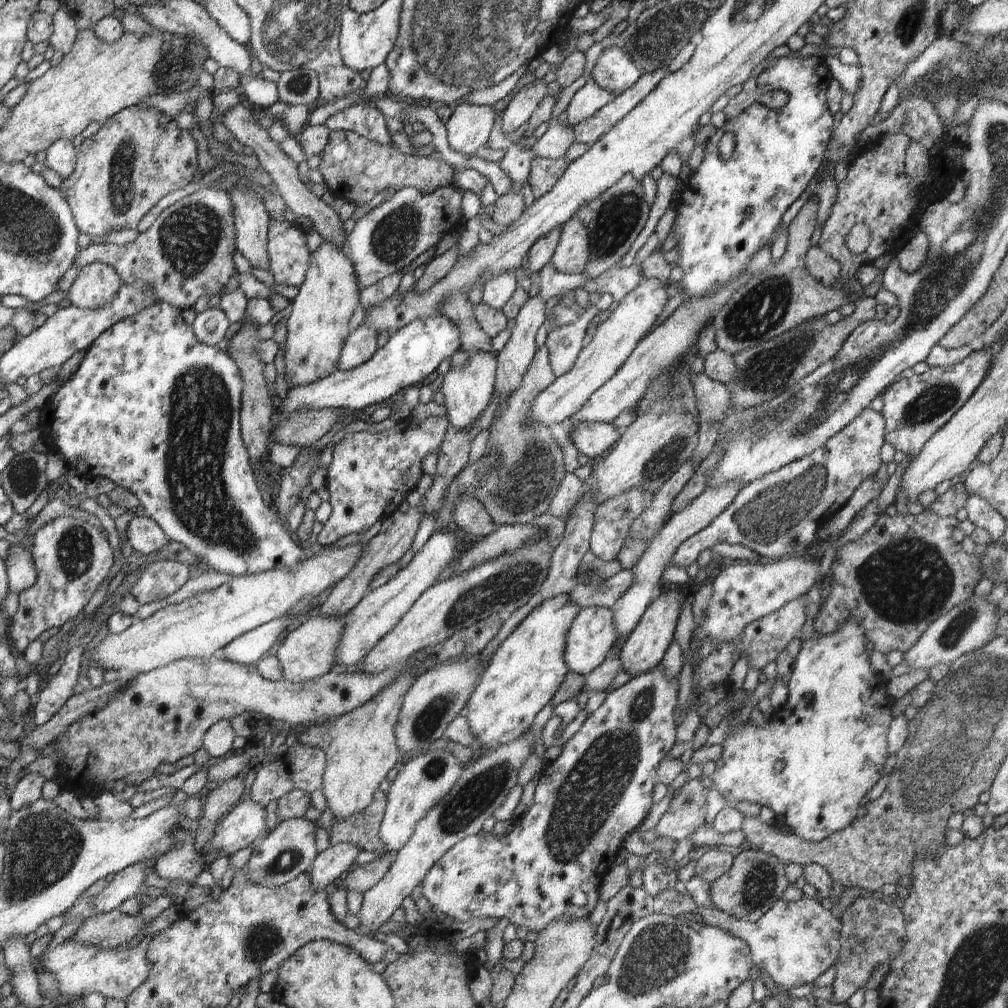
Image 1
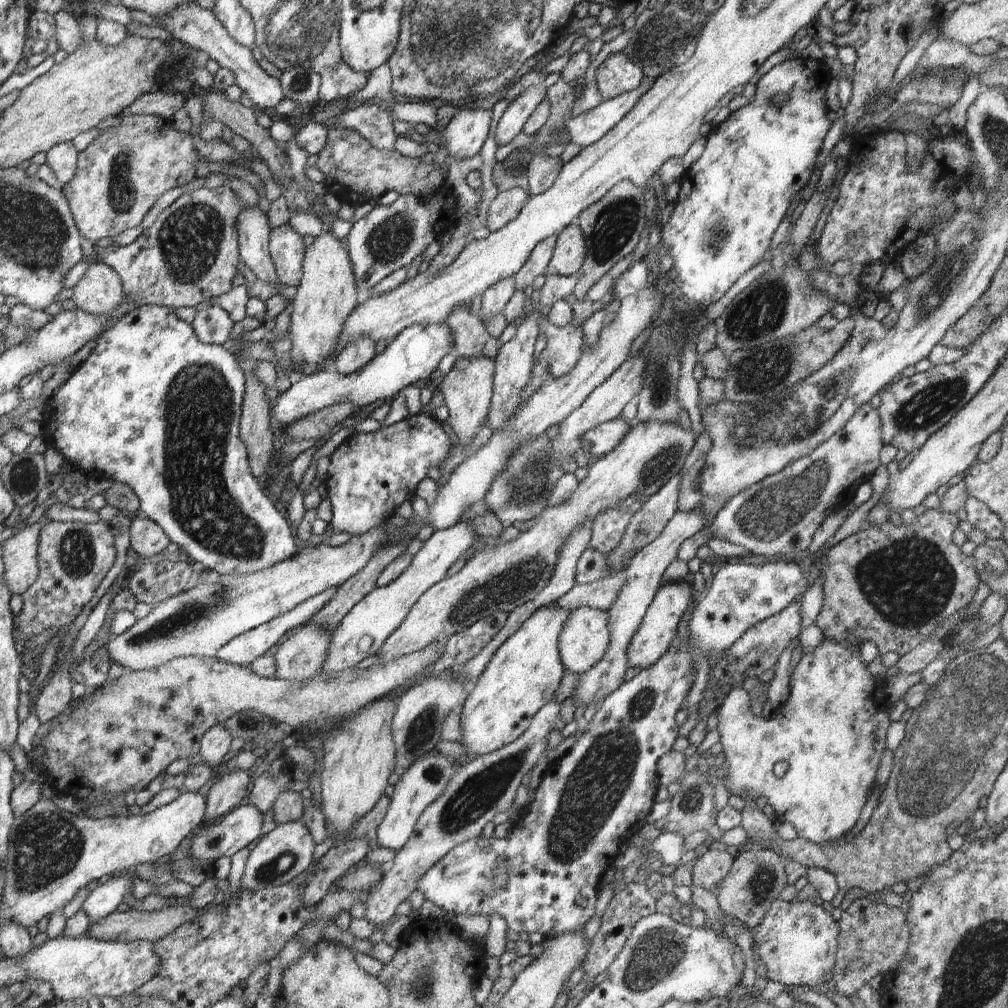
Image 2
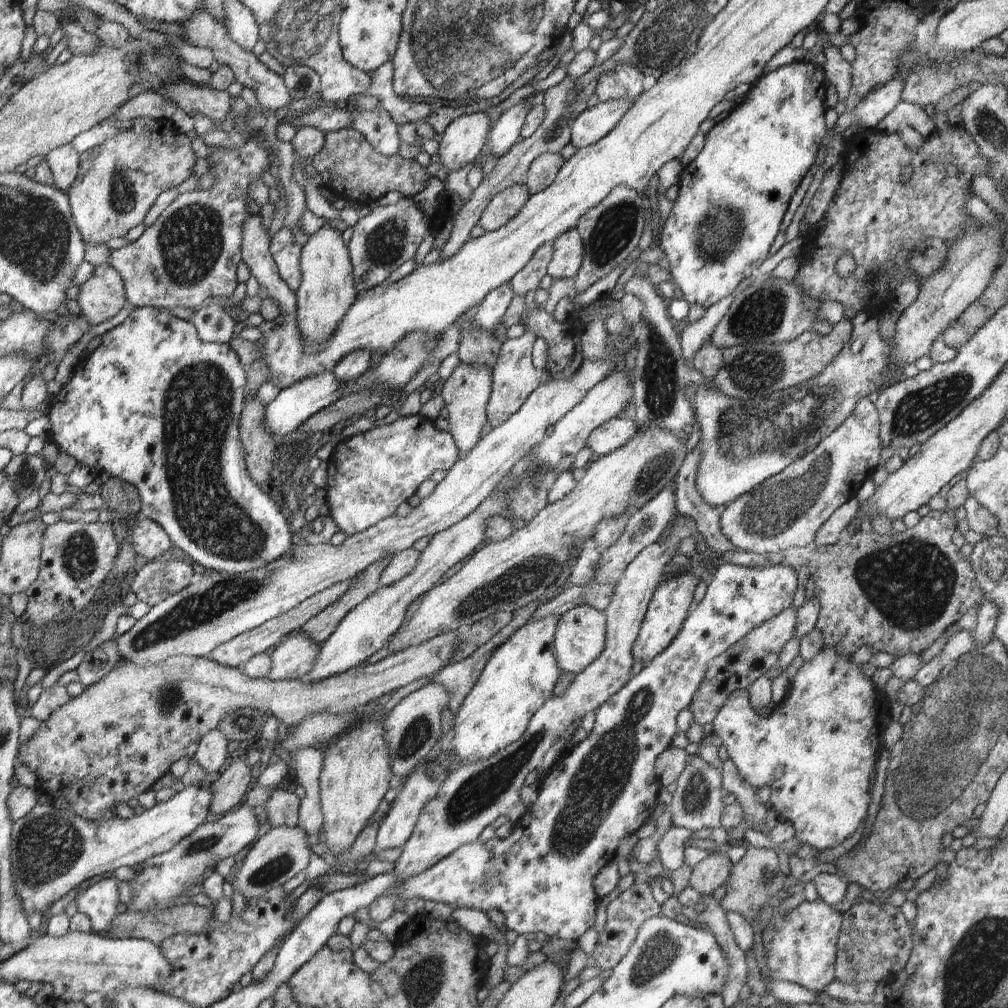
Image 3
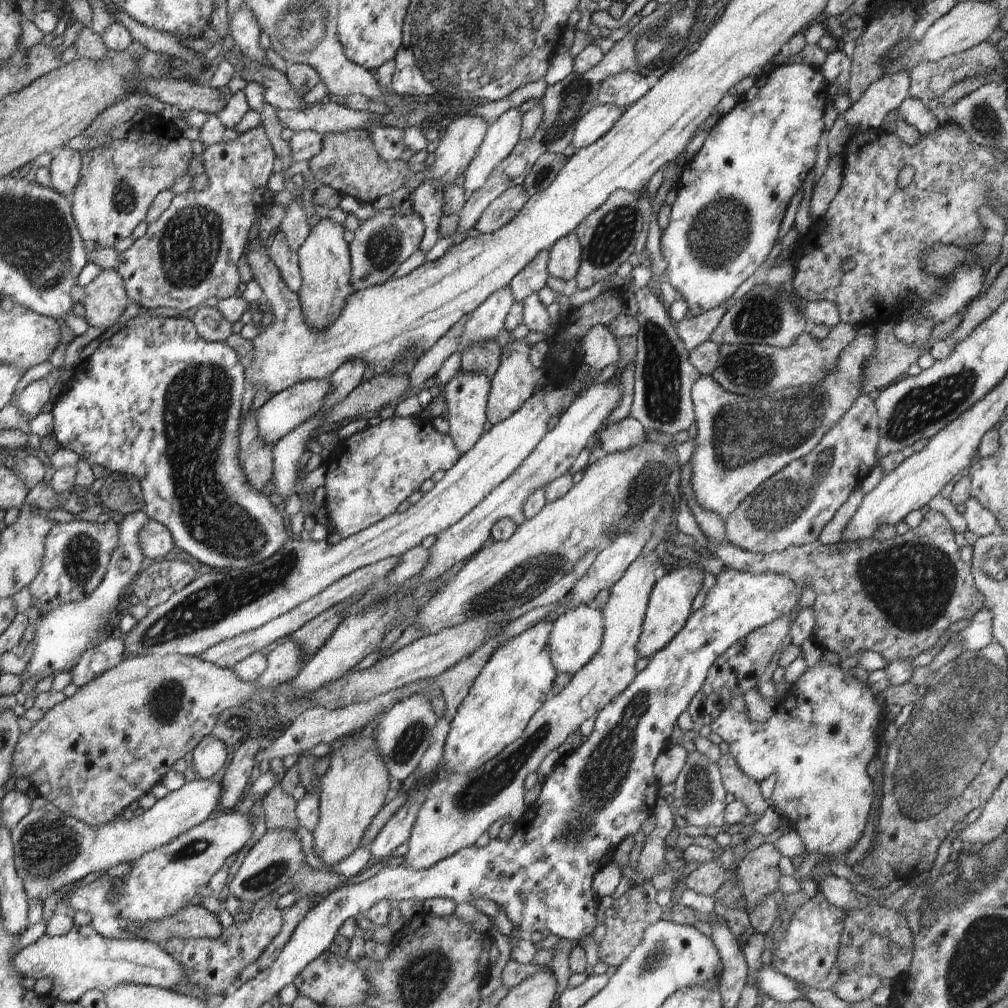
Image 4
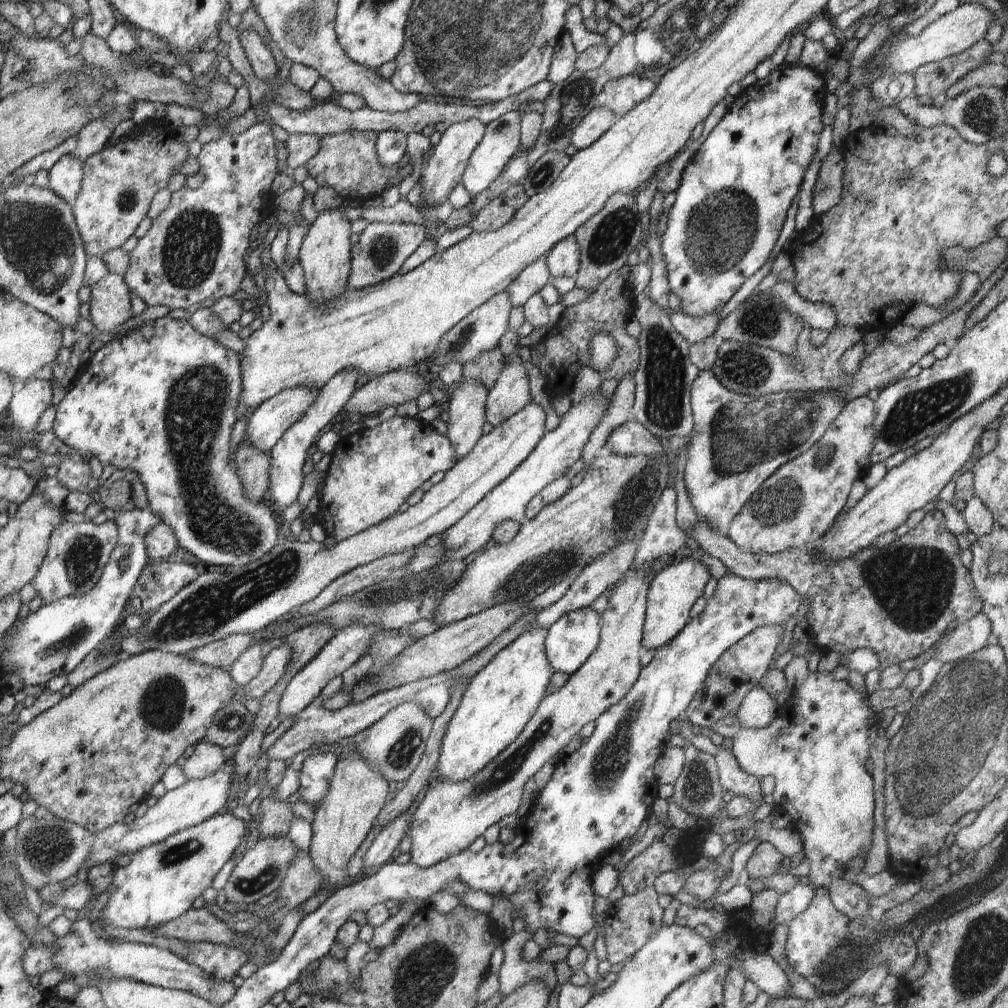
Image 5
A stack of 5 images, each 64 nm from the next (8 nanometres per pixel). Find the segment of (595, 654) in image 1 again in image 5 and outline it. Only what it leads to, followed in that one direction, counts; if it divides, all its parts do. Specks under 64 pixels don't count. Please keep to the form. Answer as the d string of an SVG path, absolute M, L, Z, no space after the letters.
M590 608L573 611L562 616L551 628L547 629L545 652L554 673L572 675L596 651L600 639L601 616Z

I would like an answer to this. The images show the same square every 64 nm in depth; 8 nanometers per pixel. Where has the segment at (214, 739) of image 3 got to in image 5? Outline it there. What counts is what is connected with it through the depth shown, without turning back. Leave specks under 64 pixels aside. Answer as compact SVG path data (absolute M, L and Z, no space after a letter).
M202 740L196 743L194 754L186 760L181 770L187 781L204 779L216 773L224 763L223 750Z

